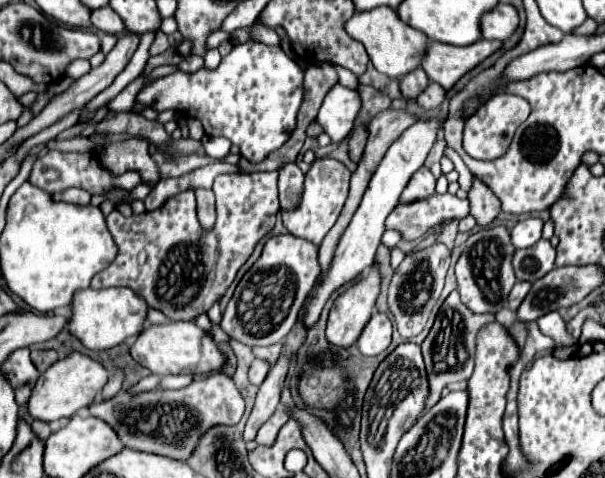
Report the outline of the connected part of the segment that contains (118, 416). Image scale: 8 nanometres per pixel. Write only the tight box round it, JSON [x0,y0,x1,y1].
[89,373,243,461]

